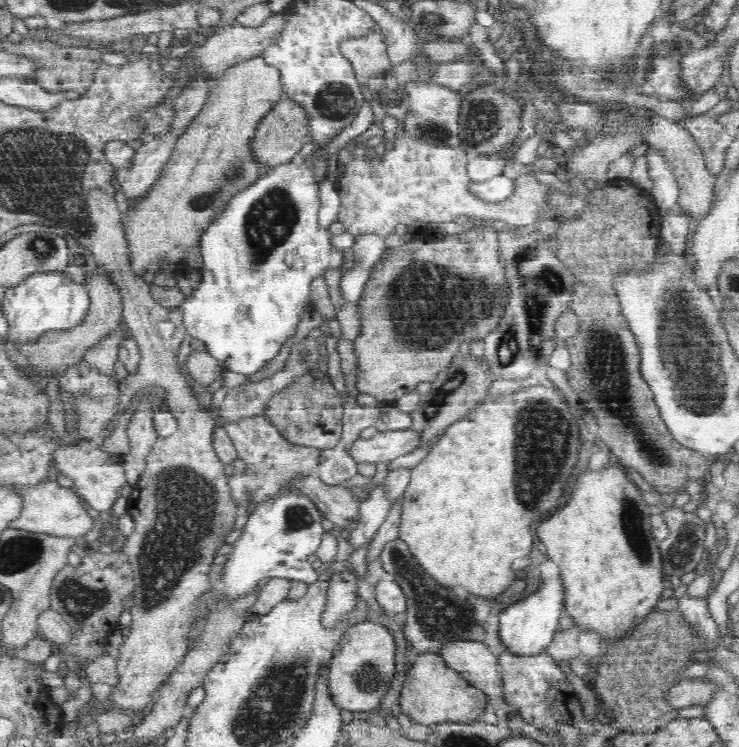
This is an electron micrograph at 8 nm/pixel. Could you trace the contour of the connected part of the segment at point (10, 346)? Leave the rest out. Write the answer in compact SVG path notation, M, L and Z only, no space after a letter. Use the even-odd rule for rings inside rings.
M96 266L92 270L92 274L86 275L84 286L89 295L90 307L82 324L67 331L44 333L33 341L15 344L14 341L6 341L6 352L9 360L12 360L17 370L27 380L34 380L33 377L29 376L32 368L39 368L39 372L47 374L48 378L54 373L61 376L66 368L80 362L88 350L114 332L122 322L124 306L122 306L121 294L118 294L117 287L108 280L108 276L105 276L105 272L100 270L100 267Z

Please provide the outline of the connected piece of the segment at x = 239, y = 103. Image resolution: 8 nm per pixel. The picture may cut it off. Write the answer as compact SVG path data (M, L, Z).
M262 56L239 62L230 69L223 70L214 80L202 110L175 142L172 155L160 171L156 184L146 192L140 202L130 202L127 205L123 220L124 235L127 236L132 269L138 275L156 272L158 269L171 269L177 274L192 271L192 268L203 268L199 239L212 222L223 214L226 206L256 182L265 171L263 164L257 160L252 140L259 122L271 112L282 96L284 92L280 71L266 63Z

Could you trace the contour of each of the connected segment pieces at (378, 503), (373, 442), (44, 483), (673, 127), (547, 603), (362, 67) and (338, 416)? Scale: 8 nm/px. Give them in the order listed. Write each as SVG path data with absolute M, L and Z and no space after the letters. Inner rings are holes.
M383 483L373 490L373 493L360 503L358 510L358 523L350 529L351 533L347 541L358 550L364 544L368 544L377 530L382 526L392 504L385 495Z
M411 428L378 432L370 439L358 439L348 449L349 458L357 464L377 464L404 456L418 448L420 435Z
M43 479L33 485L25 487L14 486L22 495L23 510L19 517L12 521L10 528L27 530L33 533L46 533L57 537L80 538L91 530L93 520L82 507L81 496L75 489L67 489L56 481Z
M657 113L651 114L654 121L651 122L646 142L650 147L661 151L661 154L669 161L673 167L673 174L678 186L680 186L680 197L678 209L688 218L695 221L702 221L710 213L712 203L715 202L714 190L717 177L712 177L706 167L706 160L702 150L696 144L694 137L688 129L682 128L673 121L662 117Z
M558 577L556 579L542 580L538 589L528 597L519 601L512 600L512 603L499 614L500 638L508 646L508 653L513 654L514 657L524 658L536 657L542 654L552 643L556 632L561 628L562 616L560 612L564 609L564 588L562 588Z
M371 30L365 36L342 42L340 49L355 69L359 84L366 85L370 78L381 76L391 64L381 31Z
M312 371L301 374L267 402L262 415L289 443L329 451L338 446L343 434L343 400L328 374Z

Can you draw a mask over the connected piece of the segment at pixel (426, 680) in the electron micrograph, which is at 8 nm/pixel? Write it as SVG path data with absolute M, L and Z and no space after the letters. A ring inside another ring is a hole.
M426 651L415 657L403 683L398 709L412 721L432 727L441 722L469 723L478 721L487 709L489 698L472 686L460 673L447 666L438 653Z

